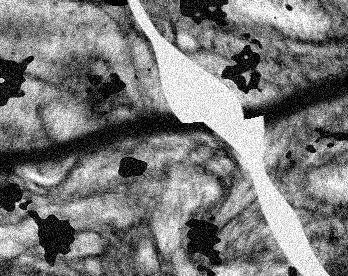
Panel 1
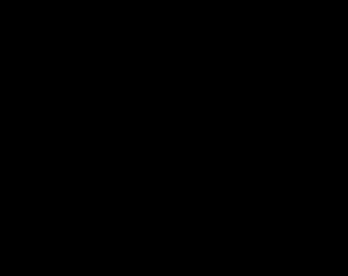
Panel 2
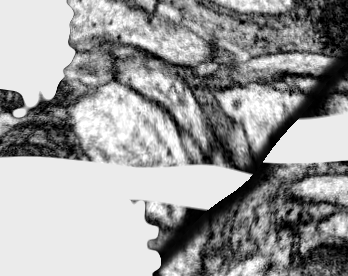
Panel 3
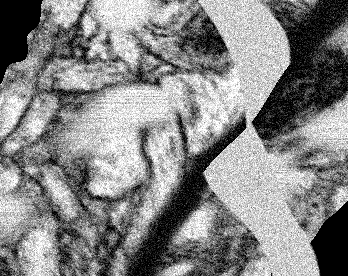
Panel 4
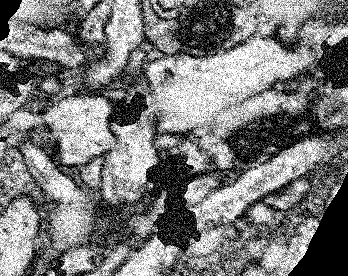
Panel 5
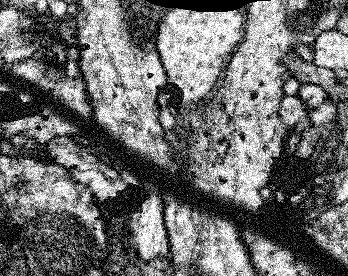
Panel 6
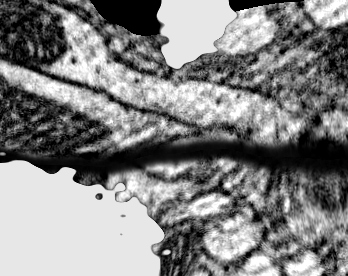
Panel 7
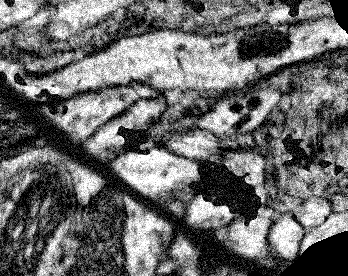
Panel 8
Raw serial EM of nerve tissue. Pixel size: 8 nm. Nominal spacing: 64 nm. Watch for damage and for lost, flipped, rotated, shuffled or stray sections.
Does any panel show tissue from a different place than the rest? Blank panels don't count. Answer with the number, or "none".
6

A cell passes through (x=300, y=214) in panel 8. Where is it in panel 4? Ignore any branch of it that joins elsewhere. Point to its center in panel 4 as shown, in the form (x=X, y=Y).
(x=4, y=177)

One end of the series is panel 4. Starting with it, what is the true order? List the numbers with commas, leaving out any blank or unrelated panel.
4, 5, 1, 3, 7, 8

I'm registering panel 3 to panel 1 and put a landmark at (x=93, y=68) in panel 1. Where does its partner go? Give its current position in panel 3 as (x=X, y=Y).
(x=94, y=32)

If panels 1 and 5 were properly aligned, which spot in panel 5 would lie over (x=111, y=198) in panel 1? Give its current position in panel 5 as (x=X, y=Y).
(x=109, y=85)

